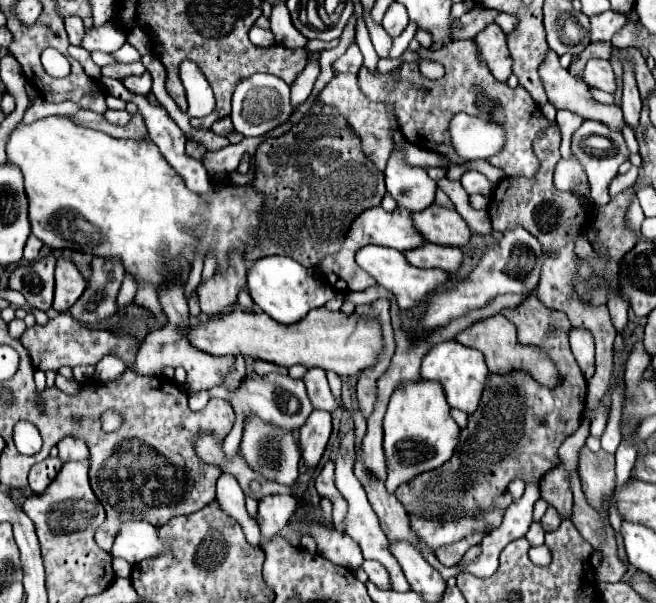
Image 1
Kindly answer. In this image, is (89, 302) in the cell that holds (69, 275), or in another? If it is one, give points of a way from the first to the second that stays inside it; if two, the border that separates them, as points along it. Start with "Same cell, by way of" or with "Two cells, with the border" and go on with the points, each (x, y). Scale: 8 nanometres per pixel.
Two cells, with the border (69, 312), (70, 307), (84, 293), (87, 282)

